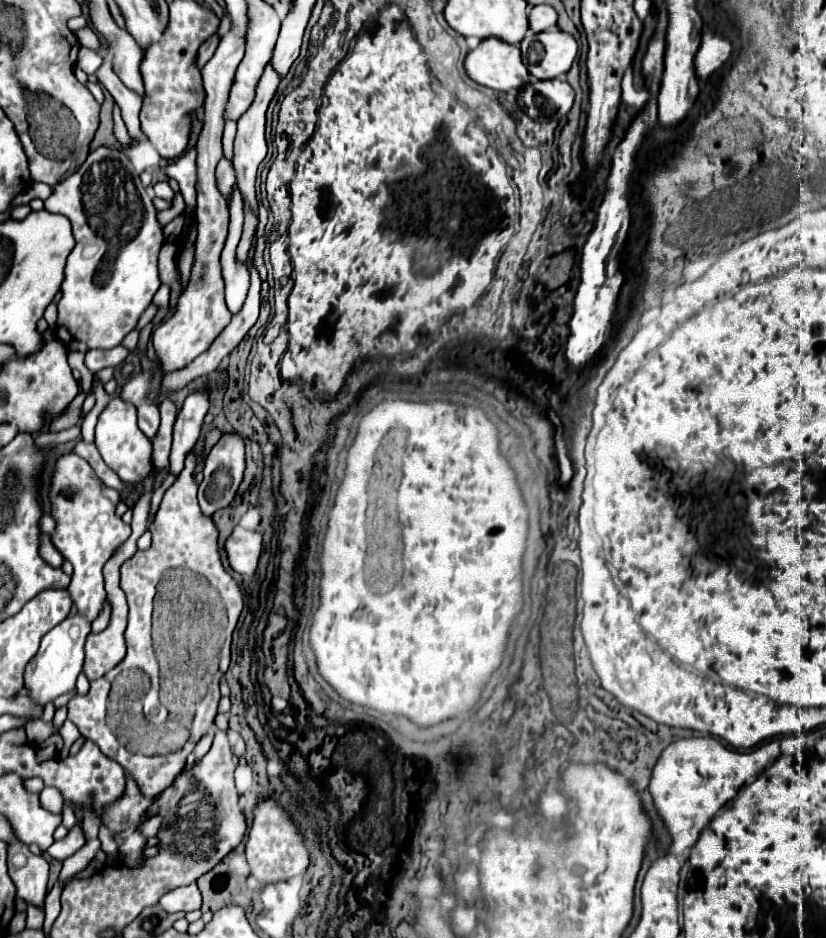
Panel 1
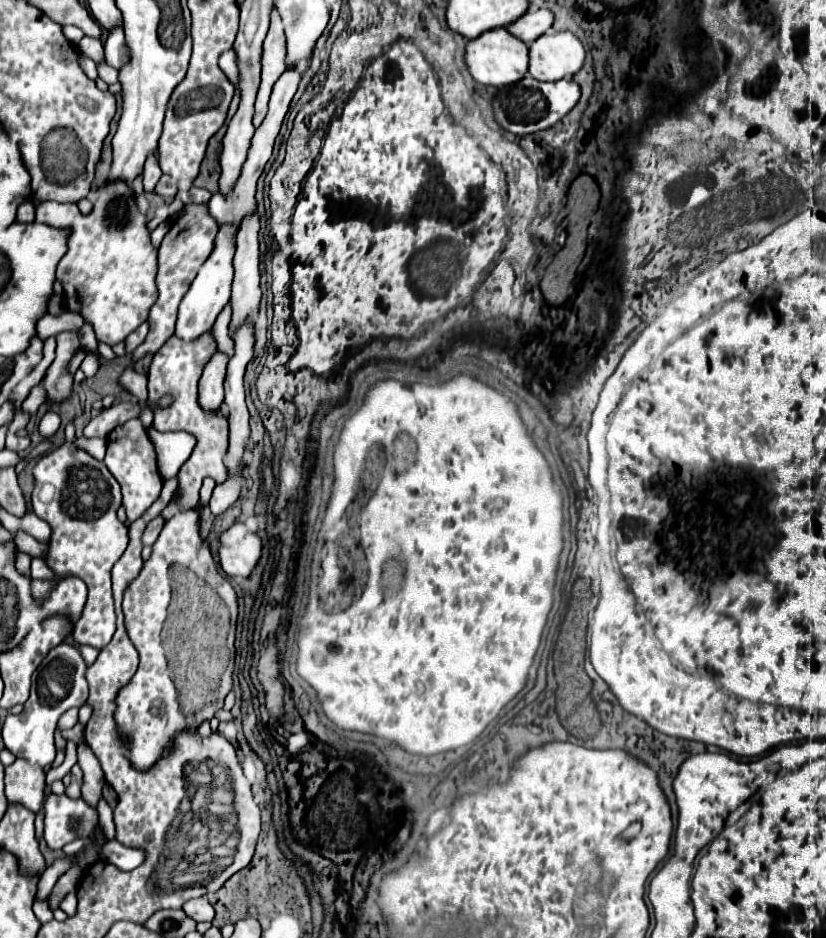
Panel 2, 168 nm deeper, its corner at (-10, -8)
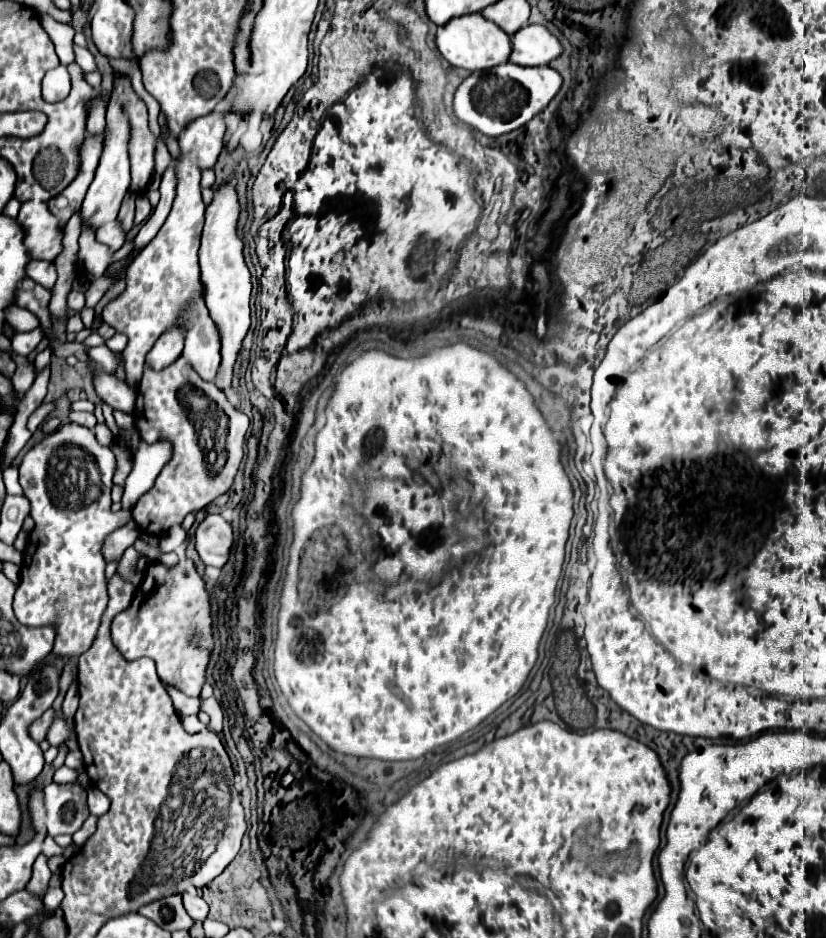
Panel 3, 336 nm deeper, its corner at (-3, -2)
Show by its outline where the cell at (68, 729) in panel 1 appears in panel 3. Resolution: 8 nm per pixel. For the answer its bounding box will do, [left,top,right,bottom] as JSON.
[53,765,77,783]

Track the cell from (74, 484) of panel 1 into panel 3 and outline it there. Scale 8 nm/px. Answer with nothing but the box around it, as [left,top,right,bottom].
[13,422,131,656]

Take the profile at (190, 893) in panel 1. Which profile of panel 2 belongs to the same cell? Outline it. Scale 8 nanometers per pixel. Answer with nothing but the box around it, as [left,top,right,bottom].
[182,896,214,922]

